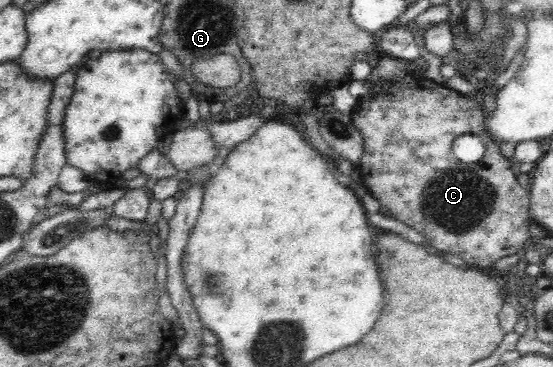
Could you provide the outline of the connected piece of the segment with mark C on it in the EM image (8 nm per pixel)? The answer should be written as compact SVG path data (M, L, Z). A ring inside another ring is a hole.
M384 57L381 58L378 62L378 65L373 69L371 76L368 80L371 83L371 80L394 80L394 79L402 79L407 80L405 83L402 83L401 89L397 91L399 93L399 97L395 99L395 101L383 101L381 99L381 95L377 95L376 97L367 97L367 99L361 99L361 101L357 102L353 107L353 113L351 115L352 122L355 123L355 127L363 133L363 137L365 137L365 155L363 155L363 161L361 161L361 173L363 173L363 177L365 177L365 183L367 183L367 187L369 187L369 191L373 193L373 197L375 199L379 199L379 203L383 205L383 207L387 207L387 211L389 211L389 216L391 218L395 218L396 220L401 221L401 223L405 223L407 227L411 227L411 229L415 229L417 233L421 233L423 237L425 237L427 244L431 247L434 247L438 251L447 251L456 255L458 258L463 259L465 263L470 266L474 266L475 269L481 270L487 266L493 266L494 263L497 263L501 257L505 257L505 255L515 254L516 251L519 251L521 247L527 247L527 245L531 242L531 237L529 235L529 220L530 217L530 195L528 189L523 188L521 184L517 181L517 176L513 169L511 169L512 160L509 160L503 153L501 152L501 148L497 145L497 142L491 140L491 136L488 135L487 131L484 129L484 121L486 115L483 113L483 108L481 108L481 104L478 101L473 99L473 96L465 96L460 94L455 90L451 90L447 86L441 86L439 84L435 84L431 81L427 81L420 76L412 77L409 80L409 70L407 67L411 64L407 61L399 61L399 63L395 63L394 58ZM466 133L475 133L481 136L481 139L486 143L486 151L485 155L475 163L463 163L453 155L453 151L451 151L451 143L453 143L454 139L457 139L460 135Z

